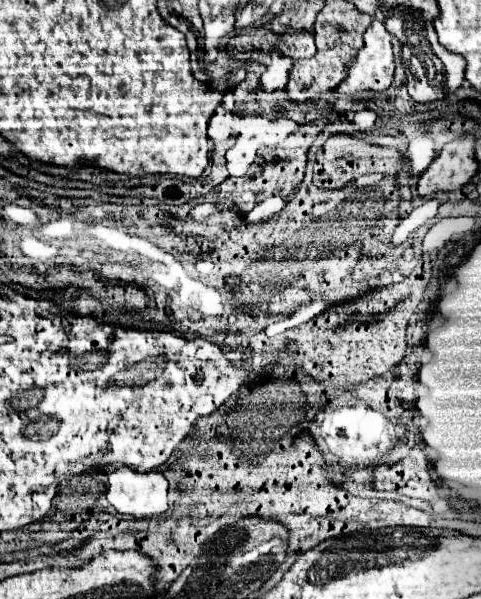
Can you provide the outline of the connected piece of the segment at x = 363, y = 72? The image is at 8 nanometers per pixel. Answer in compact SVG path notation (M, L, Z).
M375 19L365 31L365 47L357 53L357 61L347 67L345 81L337 87L339 95L355 97L365 89L385 91L393 81L393 45L391 33Z

